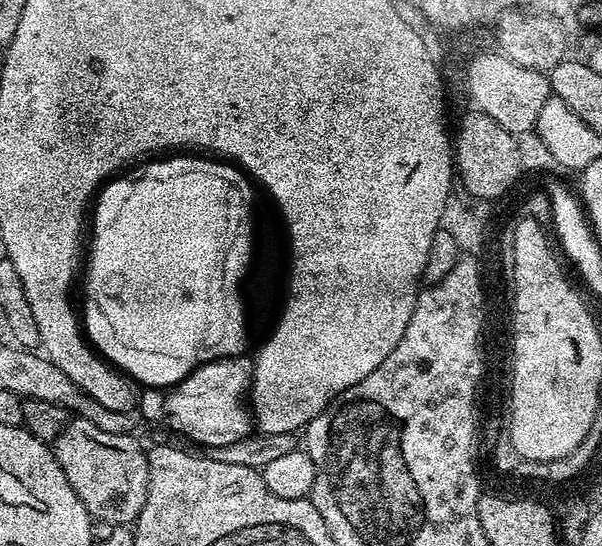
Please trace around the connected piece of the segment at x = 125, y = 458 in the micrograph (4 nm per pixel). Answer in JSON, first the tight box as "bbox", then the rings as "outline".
{"bbox":[54,415,148,527],"outline":[[[79,415],[61,429],[54,452],[70,487],[82,499],[97,522],[109,521],[112,527],[128,527],[135,522],[146,503],[148,454],[128,433],[102,431],[90,419]]]}

